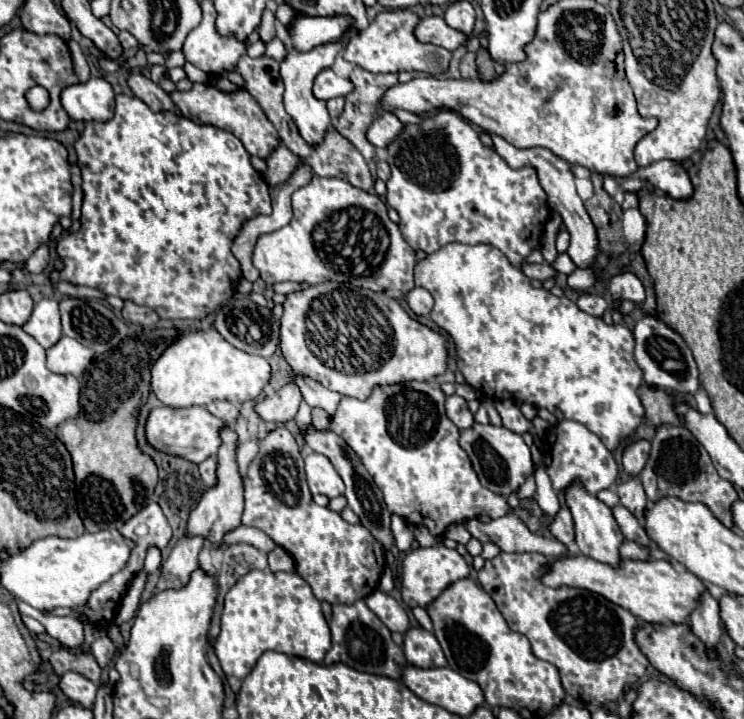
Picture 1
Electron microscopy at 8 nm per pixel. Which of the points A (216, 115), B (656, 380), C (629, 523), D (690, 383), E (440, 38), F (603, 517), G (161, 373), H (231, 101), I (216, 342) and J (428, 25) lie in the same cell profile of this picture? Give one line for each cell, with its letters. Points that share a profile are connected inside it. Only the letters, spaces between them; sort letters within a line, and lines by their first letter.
A H
B D
C
E J
F
G I

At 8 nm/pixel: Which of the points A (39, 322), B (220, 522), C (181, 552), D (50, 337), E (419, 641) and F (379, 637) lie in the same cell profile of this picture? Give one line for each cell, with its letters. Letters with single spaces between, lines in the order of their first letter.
A D
B
C
E
F

